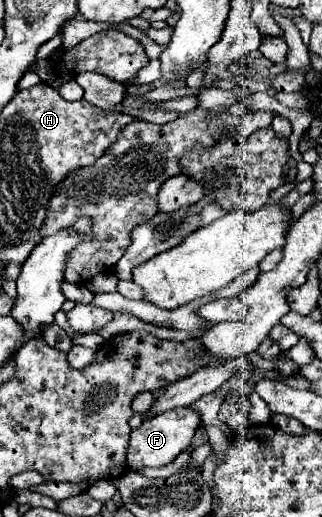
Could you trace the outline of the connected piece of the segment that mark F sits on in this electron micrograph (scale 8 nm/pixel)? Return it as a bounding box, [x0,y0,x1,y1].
[128,407,200,469]

